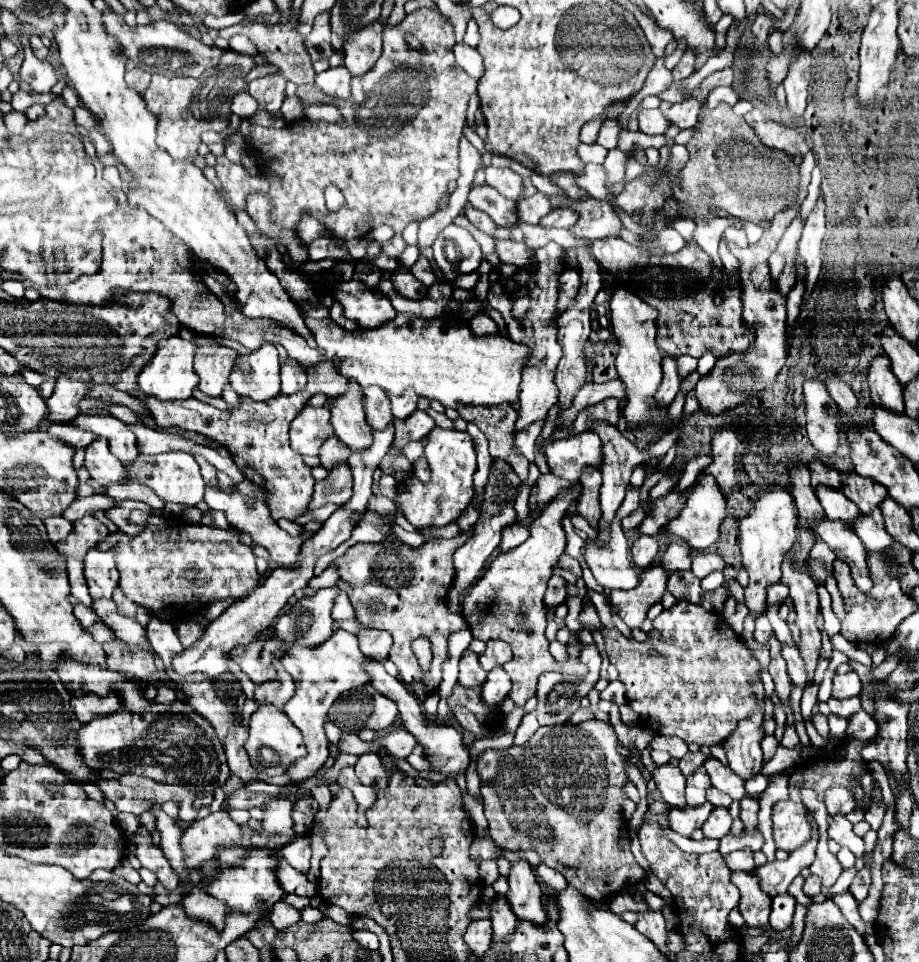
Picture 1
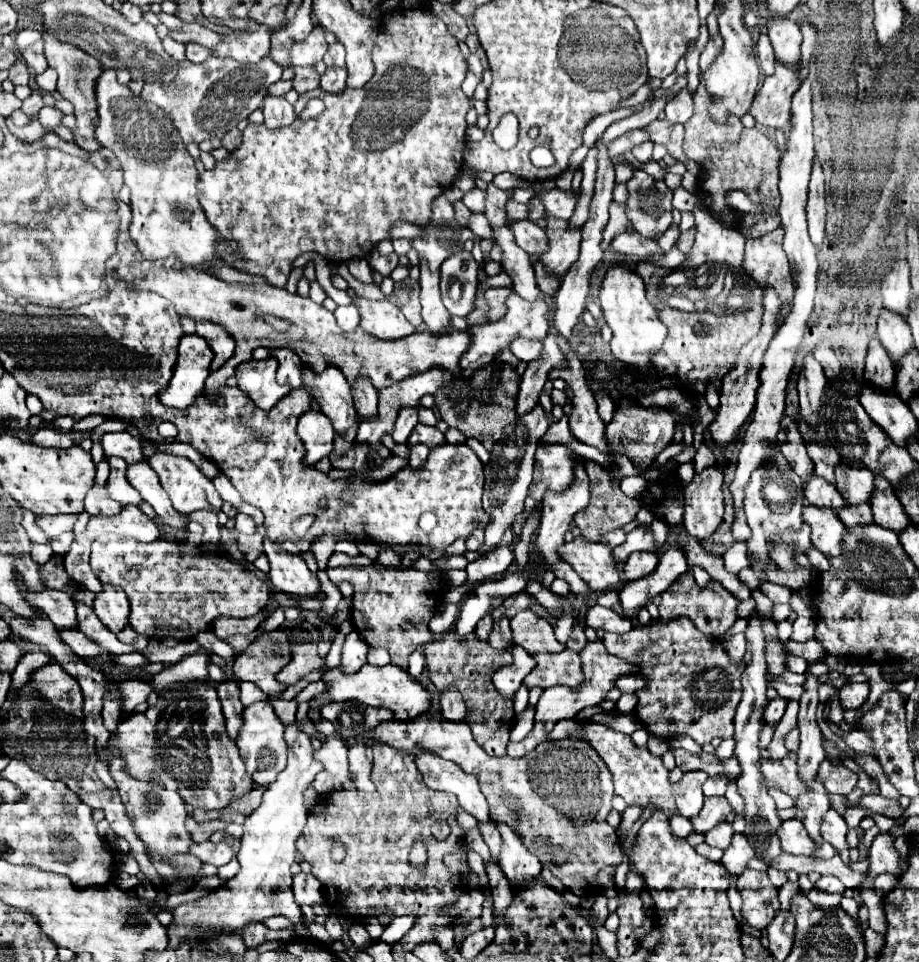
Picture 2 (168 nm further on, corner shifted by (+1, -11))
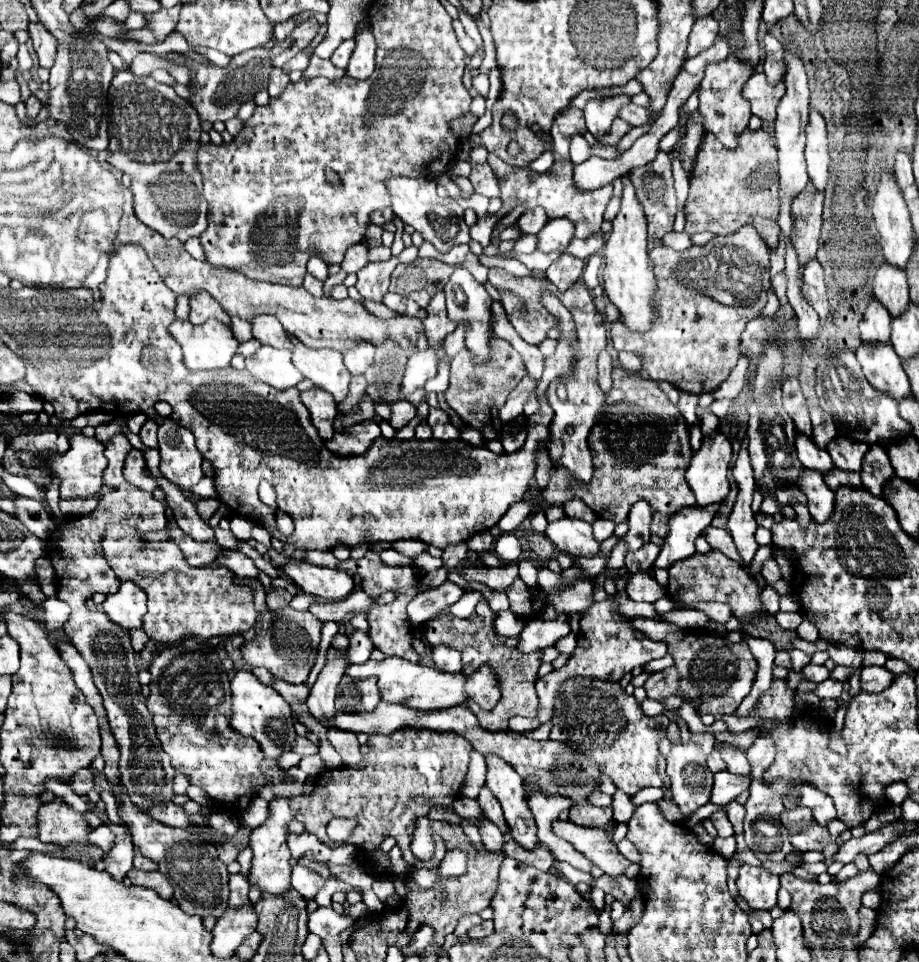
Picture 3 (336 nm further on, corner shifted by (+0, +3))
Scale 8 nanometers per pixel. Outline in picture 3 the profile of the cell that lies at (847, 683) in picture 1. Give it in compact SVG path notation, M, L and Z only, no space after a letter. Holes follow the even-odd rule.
M882 666L862 668L862 672L860 672L860 688L862 688L862 692L880 692L880 690L888 688L888 684L892 682L892 676L894 674L890 674Z

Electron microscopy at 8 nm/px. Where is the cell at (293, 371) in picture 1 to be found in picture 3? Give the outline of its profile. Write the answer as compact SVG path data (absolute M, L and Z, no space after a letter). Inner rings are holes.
M258 316L252 322L252 332L254 332L254 338L260 340L262 344L286 344L286 348L290 350L294 348L282 324L272 316Z

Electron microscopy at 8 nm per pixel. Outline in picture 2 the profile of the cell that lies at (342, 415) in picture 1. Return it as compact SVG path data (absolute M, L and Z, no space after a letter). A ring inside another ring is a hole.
M309 366L303 368L303 388L311 390L313 400L321 412L329 416L335 432L345 434L355 424L355 406L351 398L351 386L343 378L341 370L327 366L321 374L315 374Z

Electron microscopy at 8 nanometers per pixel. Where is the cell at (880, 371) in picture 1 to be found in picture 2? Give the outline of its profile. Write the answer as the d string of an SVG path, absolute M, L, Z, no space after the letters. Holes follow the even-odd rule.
M879 340L869 342L867 360L865 360L865 380L885 390L895 386L895 364L891 362L887 350L883 350Z

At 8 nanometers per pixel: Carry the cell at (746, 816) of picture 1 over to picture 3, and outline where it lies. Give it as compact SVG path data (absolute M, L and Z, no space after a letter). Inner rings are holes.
M720 750L722 760L728 764L728 770L738 776L750 776L750 762L740 750Z

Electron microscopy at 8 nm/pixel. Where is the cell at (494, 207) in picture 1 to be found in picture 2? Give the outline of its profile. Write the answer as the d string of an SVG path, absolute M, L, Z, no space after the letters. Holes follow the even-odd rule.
M509 220L509 226L515 234L517 246L521 246L527 254L541 258L547 252L547 234L535 222L529 222L529 220L511 222Z

